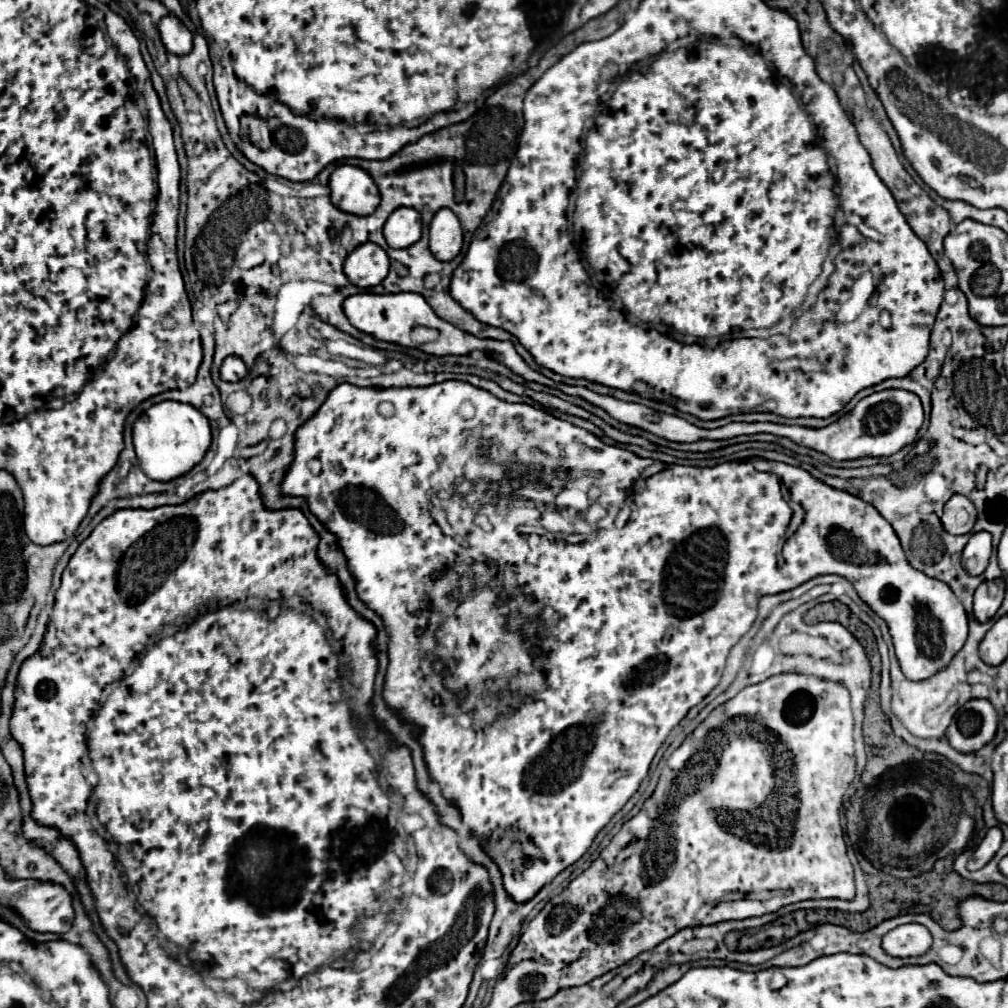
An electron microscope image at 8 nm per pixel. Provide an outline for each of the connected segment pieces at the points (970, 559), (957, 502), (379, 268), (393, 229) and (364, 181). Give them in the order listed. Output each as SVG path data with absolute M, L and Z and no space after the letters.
M987 531L973 533L963 549L963 567L969 575L981 575L991 557L991 535Z
M953 495L945 503L943 517L941 517L945 531L951 535L969 533L975 525L975 519L977 519L977 511L965 495Z
M363 243L353 253L349 253L343 269L353 285L369 289L379 285L387 277L389 265L389 257L379 245Z
M399 207L385 223L385 239L393 249L411 247L421 237L421 215L415 209Z
M339 165L329 177L331 203L353 215L371 215L381 201L373 177L355 165Z

